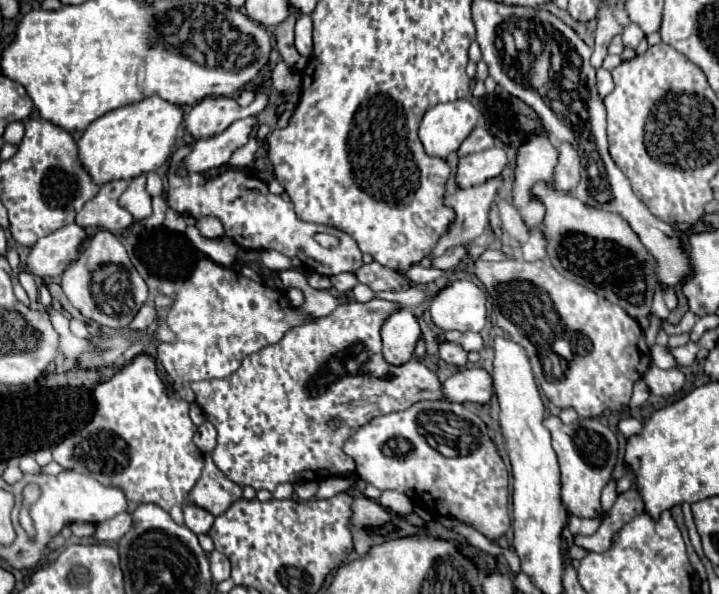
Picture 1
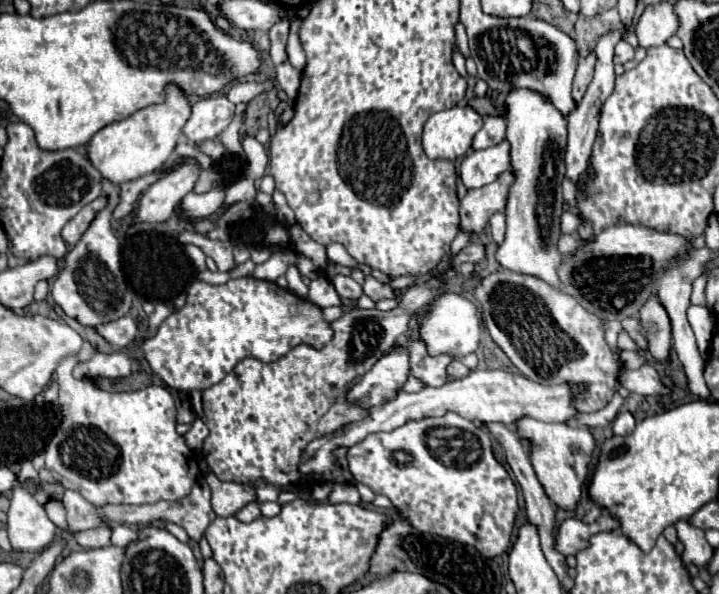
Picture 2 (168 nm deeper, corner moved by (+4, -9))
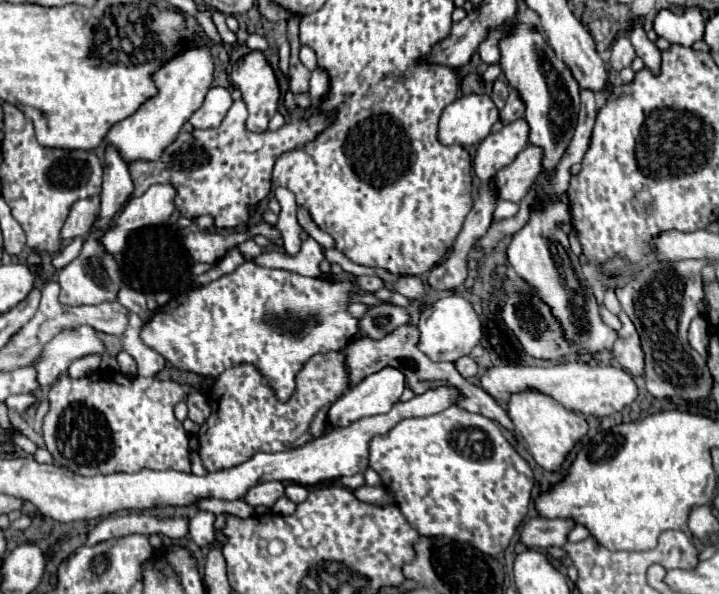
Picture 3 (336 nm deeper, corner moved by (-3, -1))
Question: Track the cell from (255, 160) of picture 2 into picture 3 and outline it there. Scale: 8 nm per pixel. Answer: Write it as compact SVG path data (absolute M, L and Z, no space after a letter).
M255 50L233 66L231 78L241 90L249 110L245 128L251 132L265 132L273 106L279 102L279 86L273 68L267 64L265 56Z

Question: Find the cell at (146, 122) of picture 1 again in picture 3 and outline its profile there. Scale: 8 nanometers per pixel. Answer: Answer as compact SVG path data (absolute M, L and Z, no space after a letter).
M197 38L193 46L183 50L159 72L155 72L153 80L159 88L159 94L141 104L141 108L133 116L111 126L105 138L107 144L113 144L113 148L117 148L119 156L127 164L131 164L133 160L159 160L165 148L179 136L183 124L191 118L191 114L201 108L203 98L213 82L213 60L209 48Z

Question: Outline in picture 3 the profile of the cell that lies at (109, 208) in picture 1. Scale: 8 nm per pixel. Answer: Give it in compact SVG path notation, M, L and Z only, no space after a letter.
M91 196L85 200L79 200L71 206L69 218L65 220L65 226L61 230L61 238L69 240L69 238L77 238L77 236L87 236L87 232L91 230L95 216L99 210L99 196Z

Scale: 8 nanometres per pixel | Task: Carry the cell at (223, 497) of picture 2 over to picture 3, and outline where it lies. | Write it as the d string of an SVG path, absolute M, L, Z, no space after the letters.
M269 482L269 484L255 484L253 488L249 488L249 492L245 492L243 500L251 506L271 508L279 496L283 496L283 484L281 482Z

